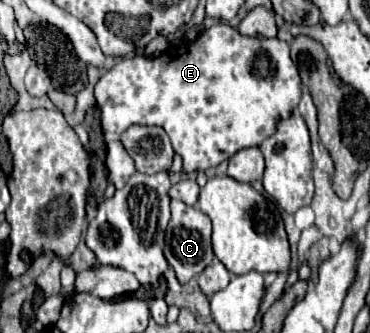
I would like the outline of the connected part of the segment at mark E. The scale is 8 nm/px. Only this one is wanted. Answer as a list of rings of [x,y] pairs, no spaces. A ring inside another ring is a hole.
[[[217,23],[213,25],[211,29],[205,29],[203,35],[185,45],[185,47],[179,47],[175,51],[169,51],[167,57],[165,53],[159,55],[159,57],[143,57],[143,55],[137,55],[133,59],[121,59],[119,65],[113,65],[95,85],[95,99],[97,99],[97,107],[101,109],[101,127],[103,137],[106,142],[117,140],[120,138],[121,133],[125,129],[129,129],[131,125],[159,125],[167,131],[171,143],[173,143],[173,149],[175,153],[179,153],[183,157],[183,171],[185,173],[193,173],[193,171],[205,171],[209,167],[217,167],[221,161],[227,161],[231,155],[235,155],[239,149],[245,149],[245,147],[257,147],[265,137],[273,135],[273,131],[277,129],[277,123],[281,119],[287,119],[293,109],[297,107],[299,99],[301,99],[301,79],[299,79],[299,73],[297,73],[297,67],[293,65],[291,57],[289,57],[289,45],[279,41],[277,37],[275,39],[265,39],[265,37],[243,37],[237,33],[237,29],[225,25],[225,23]]]

